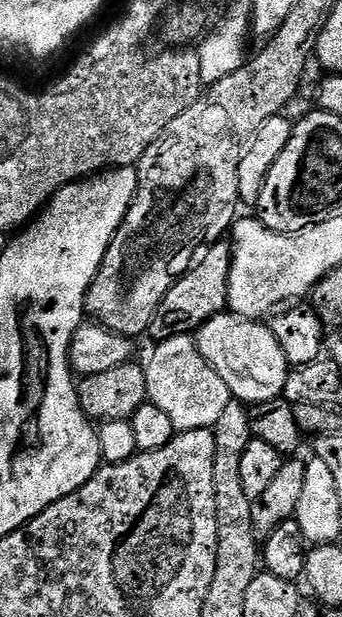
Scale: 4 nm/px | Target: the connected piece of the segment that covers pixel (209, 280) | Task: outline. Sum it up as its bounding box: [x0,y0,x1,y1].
[148,240,231,343]

